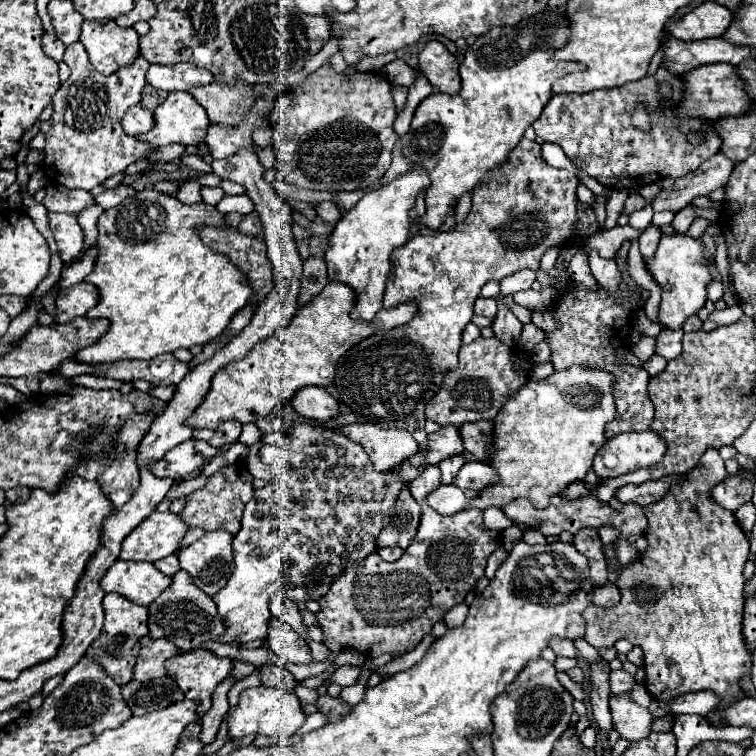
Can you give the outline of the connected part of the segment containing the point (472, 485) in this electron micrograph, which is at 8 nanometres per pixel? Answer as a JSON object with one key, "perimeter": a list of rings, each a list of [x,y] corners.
{"perimeter":[[[470,460],[462,466],[452,484],[458,488],[479,491],[494,482],[496,482],[496,472],[488,462]]]}

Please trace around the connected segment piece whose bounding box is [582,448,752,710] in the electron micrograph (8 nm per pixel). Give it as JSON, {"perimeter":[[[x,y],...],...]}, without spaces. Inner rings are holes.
{"perimeter":[[[708,448],[698,466],[690,472],[690,474],[684,474],[686,480],[682,484],[674,484],[674,488],[670,488],[670,492],[666,492],[666,496],[650,506],[644,508],[644,514],[648,518],[648,530],[646,530],[646,540],[648,540],[648,548],[646,552],[640,552],[638,558],[634,562],[630,562],[628,566],[624,566],[618,574],[618,582],[616,586],[620,588],[622,592],[622,600],[618,606],[614,608],[596,608],[596,606],[588,606],[584,612],[582,612],[582,618],[586,620],[586,642],[590,642],[594,648],[610,648],[614,646],[616,638],[626,638],[630,640],[632,644],[640,646],[644,650],[644,672],[646,672],[646,688],[652,696],[656,696],[656,700],[664,700],[664,702],[670,702],[672,698],[676,698],[678,694],[686,694],[686,692],[698,692],[698,690],[712,690],[716,692],[722,700],[722,704],[718,706],[718,710],[722,708],[728,708],[730,704],[734,704],[738,700],[738,692],[740,692],[740,686],[738,686],[738,680],[742,678],[742,674],[750,674],[752,670],[752,652],[746,648],[746,642],[744,642],[744,636],[742,636],[742,610],[744,610],[744,584],[746,580],[742,578],[742,570],[744,570],[744,564],[748,560],[748,538],[746,534],[742,532],[742,528],[738,526],[738,522],[734,520],[734,512],[718,506],[714,500],[712,500],[712,488],[722,482],[728,472],[724,468],[724,460],[720,458],[718,450],[714,448]]]}

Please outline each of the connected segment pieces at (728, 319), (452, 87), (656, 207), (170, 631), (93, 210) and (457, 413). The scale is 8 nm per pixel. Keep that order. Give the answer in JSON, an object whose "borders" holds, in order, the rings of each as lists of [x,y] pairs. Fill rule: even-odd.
{"borders":[[[[738,304],[728,306],[728,308],[724,308],[724,310],[714,310],[714,312],[708,316],[708,320],[704,322],[702,330],[704,330],[704,332],[710,332],[710,330],[714,330],[714,328],[732,324],[734,320],[740,320],[742,316],[744,316],[744,312],[742,312],[742,308],[740,308]]],[[[432,40],[420,52],[420,70],[430,80],[434,88],[446,94],[460,92],[460,74],[458,60],[454,54],[446,50],[446,46],[438,40]]],[[[714,154],[698,170],[674,180],[674,186],[670,190],[660,190],[654,200],[650,200],[650,206],[654,212],[678,212],[686,208],[692,198],[706,196],[716,188],[724,188],[732,168],[734,164],[728,158],[724,158],[722,154]]],[[[180,570],[172,576],[172,584],[148,606],[148,630],[152,638],[170,638],[182,650],[196,650],[206,640],[216,640],[224,634],[224,624],[220,622],[220,614],[210,596],[200,592],[190,582],[190,576]]],[[[88,206],[88,208],[84,208],[84,210],[78,214],[78,222],[80,222],[80,226],[82,226],[84,234],[86,234],[86,248],[82,250],[82,256],[86,254],[88,248],[96,246],[96,234],[98,234],[98,230],[96,230],[96,220],[98,220],[100,212],[102,212],[100,206]]],[[[480,336],[472,344],[462,344],[458,368],[448,372],[440,392],[436,392],[432,400],[426,404],[426,418],[440,426],[448,424],[460,426],[464,422],[494,420],[494,416],[498,414],[502,404],[510,398],[510,394],[516,392],[522,384],[526,384],[526,376],[514,370],[512,360],[514,360],[514,350],[502,344],[496,336],[488,340]],[[452,420],[462,420],[462,422],[452,422]]]]}

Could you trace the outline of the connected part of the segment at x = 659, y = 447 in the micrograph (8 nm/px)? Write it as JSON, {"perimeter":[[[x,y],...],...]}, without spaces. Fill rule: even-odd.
{"perimeter":[[[652,430],[626,432],[604,444],[594,456],[592,470],[600,478],[618,478],[654,466],[666,452],[666,442]]]}

